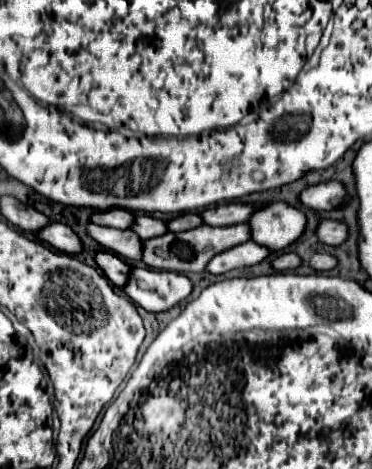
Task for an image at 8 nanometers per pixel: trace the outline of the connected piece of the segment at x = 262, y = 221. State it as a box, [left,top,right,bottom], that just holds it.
[249,201,307,251]

